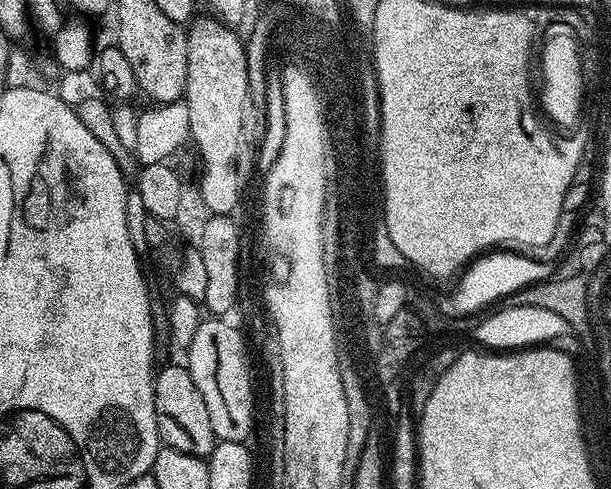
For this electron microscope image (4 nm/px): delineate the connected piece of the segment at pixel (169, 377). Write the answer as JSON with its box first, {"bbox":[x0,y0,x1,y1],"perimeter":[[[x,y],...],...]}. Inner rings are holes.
{"bbox":[155,365,217,459],"perimeter":[[[186,365],[167,366],[162,370],[163,367],[155,375],[155,411],[162,445],[206,459],[217,441],[213,424],[209,424],[209,408],[205,408],[205,400],[201,400],[201,392],[197,392],[197,384],[193,384],[193,376]]]}

